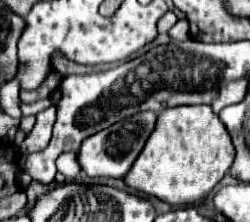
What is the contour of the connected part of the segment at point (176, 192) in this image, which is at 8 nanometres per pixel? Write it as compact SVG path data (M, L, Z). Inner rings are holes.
M208 104L176 106L158 112L156 126L124 180L128 186L158 196L168 204L194 204L222 180L232 160L234 146L228 130Z

